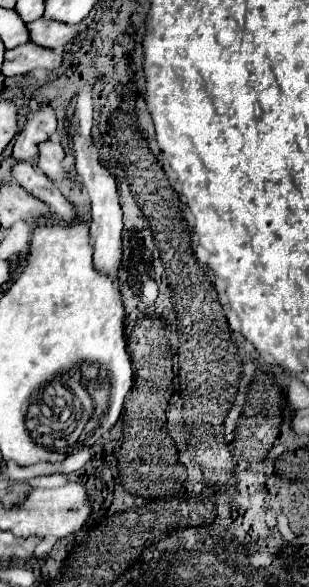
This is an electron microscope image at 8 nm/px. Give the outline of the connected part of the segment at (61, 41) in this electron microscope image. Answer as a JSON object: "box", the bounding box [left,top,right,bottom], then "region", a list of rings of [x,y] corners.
{"box":[29,17,79,49],"region":[[[45,17],[31,21],[29,27],[31,27],[31,41],[35,41],[37,45],[47,45],[51,49],[65,47],[79,35],[77,25],[69,25],[69,23],[53,21]]]}

